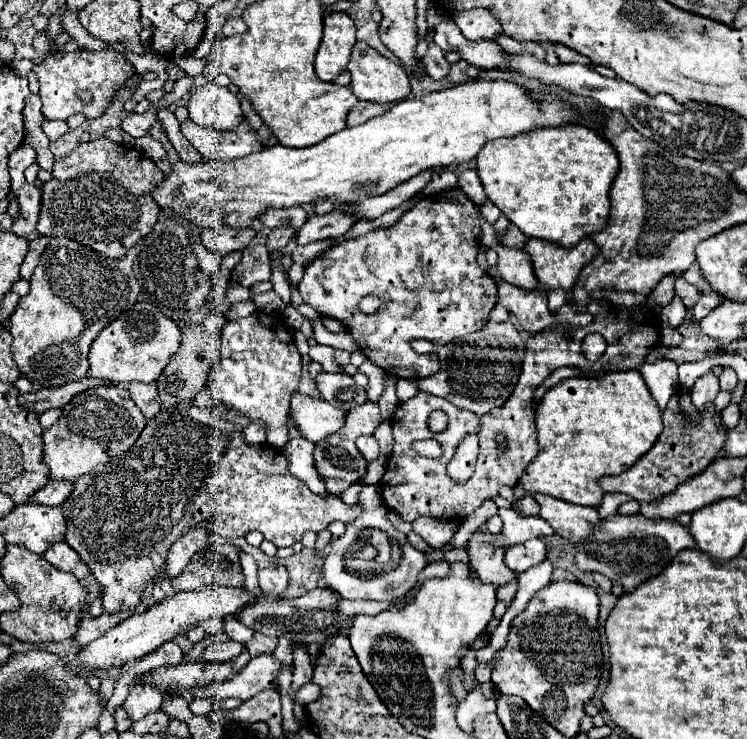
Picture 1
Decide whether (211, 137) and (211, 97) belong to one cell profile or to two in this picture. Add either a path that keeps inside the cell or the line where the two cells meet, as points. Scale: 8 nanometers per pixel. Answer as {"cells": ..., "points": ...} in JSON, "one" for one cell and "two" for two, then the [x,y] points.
{"cells":"two","points":[[189,117],[200,126],[209,126],[220,130],[232,130],[232,128],[236,128],[236,126],[240,125],[240,122],[245,119]]}

